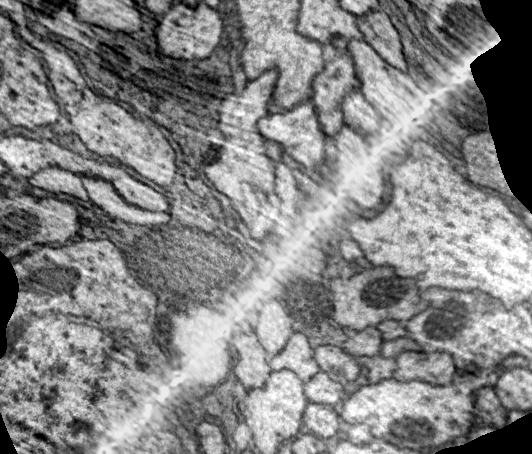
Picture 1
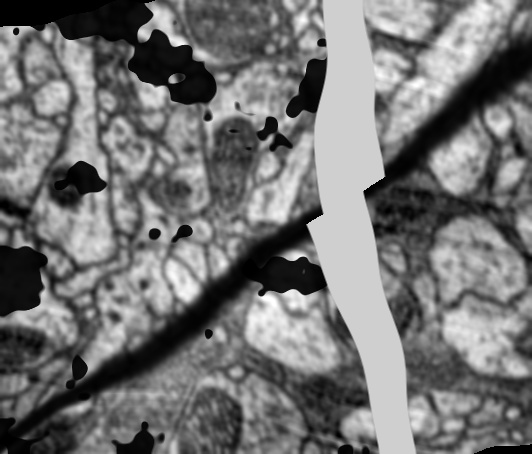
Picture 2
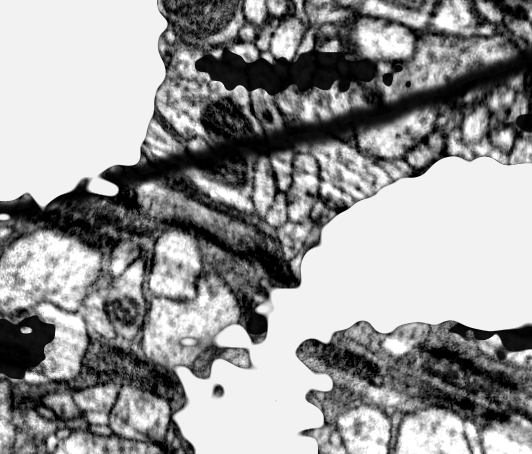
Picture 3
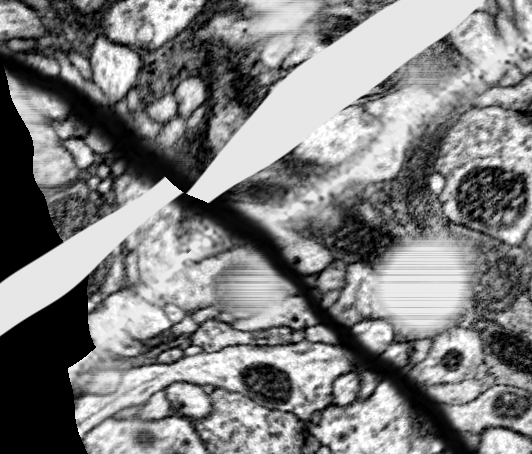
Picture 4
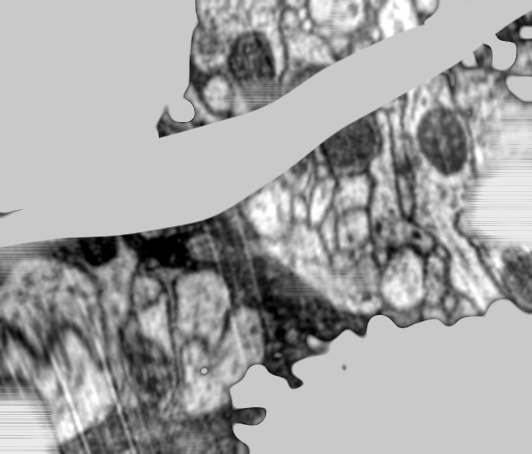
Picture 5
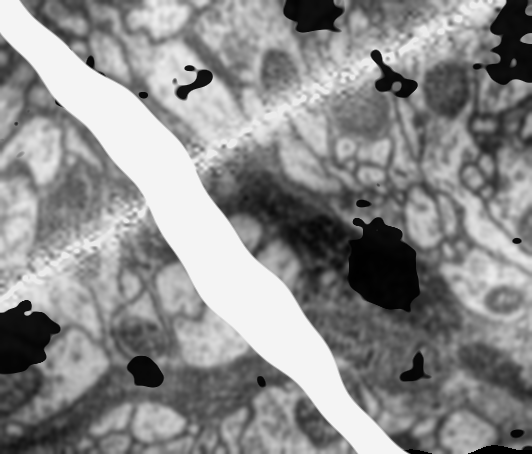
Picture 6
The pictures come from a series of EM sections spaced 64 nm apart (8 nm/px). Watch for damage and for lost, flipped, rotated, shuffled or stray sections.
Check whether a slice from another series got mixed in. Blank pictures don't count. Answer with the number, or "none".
1

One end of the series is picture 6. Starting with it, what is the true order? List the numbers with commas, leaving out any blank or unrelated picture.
6, 5, 4, 2, 3

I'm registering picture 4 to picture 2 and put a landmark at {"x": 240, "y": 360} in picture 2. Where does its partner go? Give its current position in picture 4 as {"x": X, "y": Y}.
{"x": 419, "y": 177}

